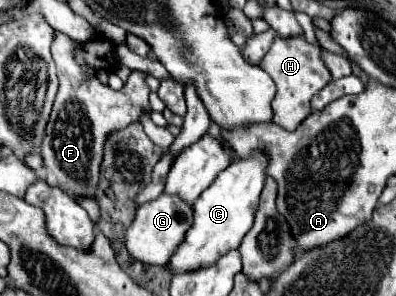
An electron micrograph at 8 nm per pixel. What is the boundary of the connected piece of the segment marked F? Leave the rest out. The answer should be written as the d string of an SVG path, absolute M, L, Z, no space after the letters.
M58 32L54 46L52 46L52 54L54 54L54 62L56 62L56 68L58 68L60 88L58 88L58 94L56 94L56 100L54 100L52 114L50 114L48 124L46 124L46 136L42 140L40 154L42 154L42 160L44 160L44 168L46 168L46 182L50 186L58 186L60 190L64 190L66 194L70 194L74 198L96 198L96 190L98 190L98 182L100 182L100 162L102 162L102 156L104 156L104 142L108 140L108 136L112 132L124 130L130 124L140 122L142 112L148 112L148 114L152 112L150 102L148 102L150 90L144 82L148 78L148 74L134 70L132 76L128 78L126 86L116 92L110 86L100 84L98 78L84 80L84 70L74 62L72 52L74 52L72 38Z

